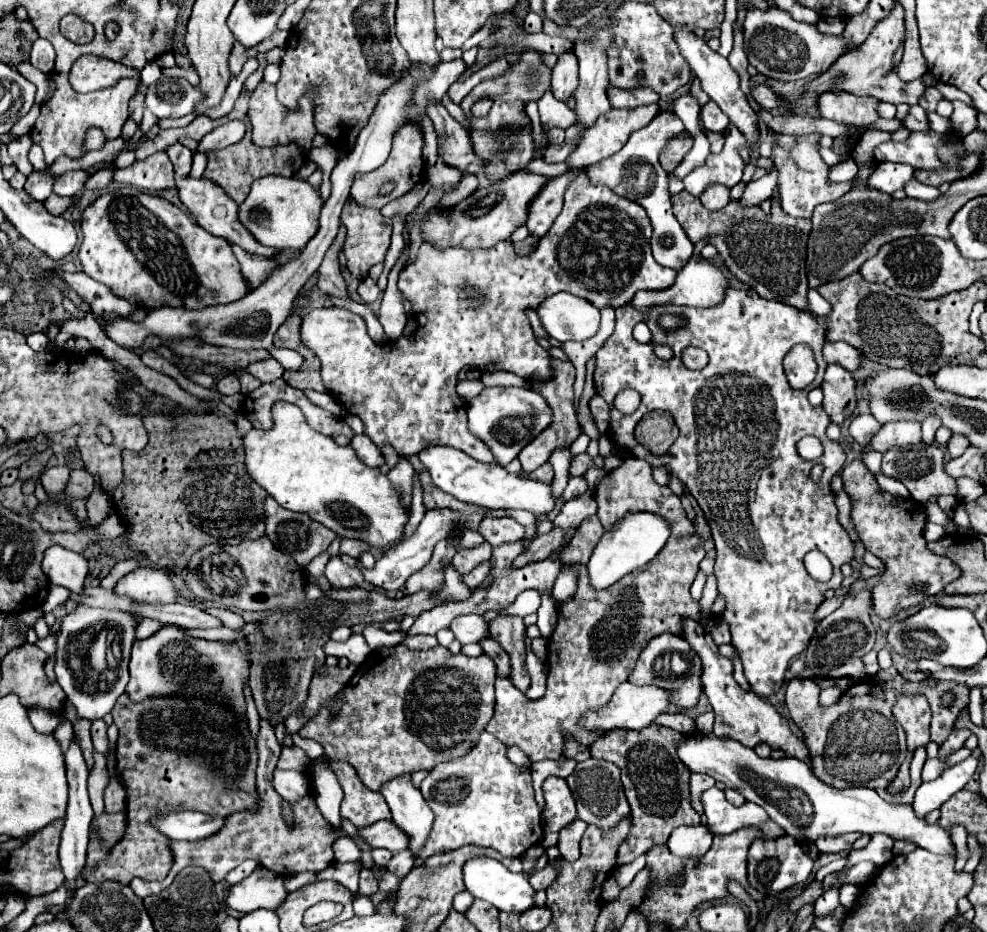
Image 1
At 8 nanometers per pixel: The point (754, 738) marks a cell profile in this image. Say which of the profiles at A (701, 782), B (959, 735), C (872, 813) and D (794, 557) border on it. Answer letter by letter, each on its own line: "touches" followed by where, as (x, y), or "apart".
A: apart
B: apart
C: touches (733, 739)
D: touches (757, 695)

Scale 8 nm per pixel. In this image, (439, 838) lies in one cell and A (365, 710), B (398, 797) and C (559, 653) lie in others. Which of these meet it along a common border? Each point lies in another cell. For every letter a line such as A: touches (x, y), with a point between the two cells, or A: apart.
A: touches (458, 757)
B: touches (431, 810)
C: touches (497, 738)

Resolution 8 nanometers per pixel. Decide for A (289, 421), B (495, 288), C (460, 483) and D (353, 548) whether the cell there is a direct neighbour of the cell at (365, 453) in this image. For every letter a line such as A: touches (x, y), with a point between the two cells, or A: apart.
A: touches (360, 458)
B: touches (371, 439)
C: apart
D: apart

